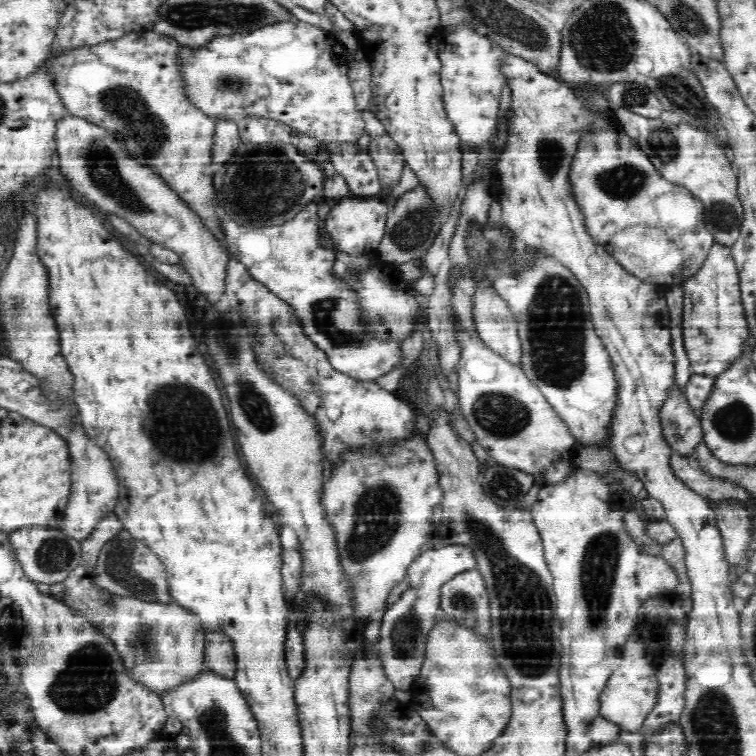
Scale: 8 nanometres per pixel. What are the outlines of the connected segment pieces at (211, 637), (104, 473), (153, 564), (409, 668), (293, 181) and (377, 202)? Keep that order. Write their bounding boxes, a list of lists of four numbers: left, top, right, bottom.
[[206,631,237,677],[59,428,120,543],[95,529,172,604],[375,544,475,691],[214,142,326,228],[323,196,390,254]]

